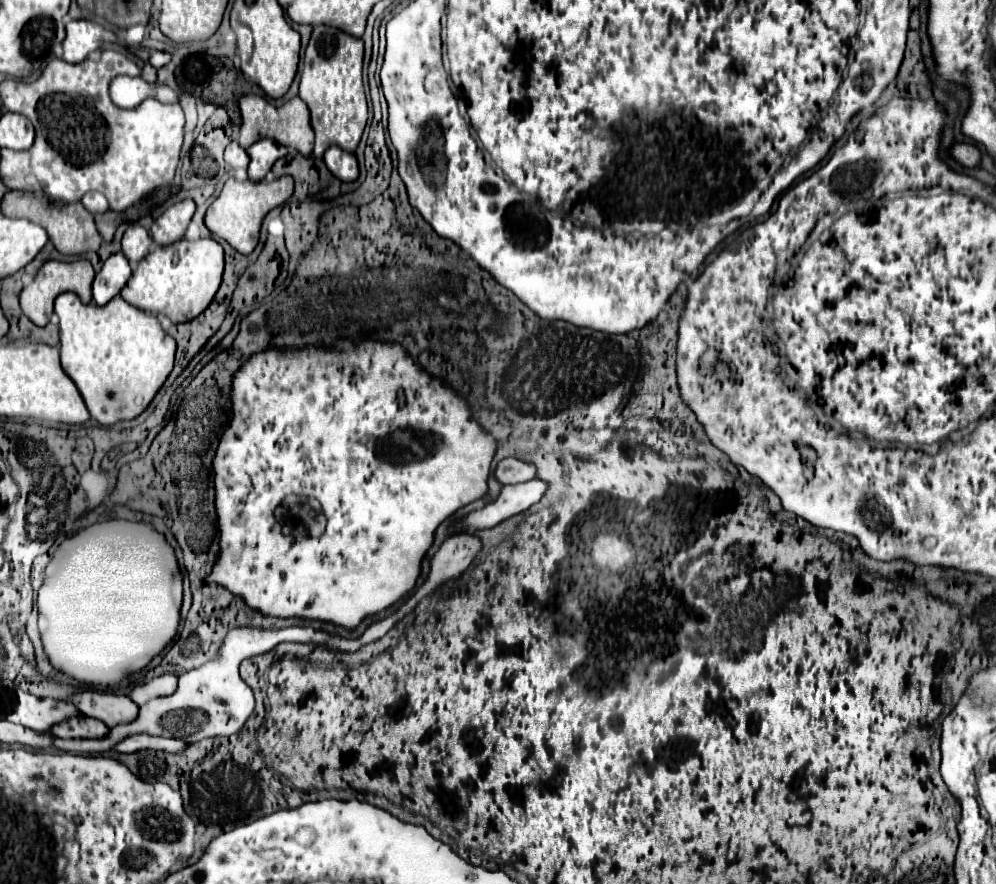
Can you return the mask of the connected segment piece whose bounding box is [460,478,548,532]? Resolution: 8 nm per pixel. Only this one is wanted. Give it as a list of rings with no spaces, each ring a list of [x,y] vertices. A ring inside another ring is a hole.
[[[532,478],[528,482],[518,482],[512,486],[504,486],[500,496],[494,502],[490,502],[482,510],[468,514],[460,522],[460,528],[468,530],[468,532],[492,528],[492,526],[500,524],[502,520],[516,516],[516,514],[528,510],[532,504],[540,502],[540,498],[544,496],[546,490],[548,490],[548,482],[544,482],[540,478]]]

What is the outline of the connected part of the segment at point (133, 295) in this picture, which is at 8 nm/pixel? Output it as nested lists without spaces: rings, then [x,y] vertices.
[[[182,238],[170,246],[158,246],[144,260],[140,260],[136,272],[120,294],[128,304],[154,314],[162,312],[174,324],[188,322],[196,318],[206,306],[210,306],[216,290],[220,288],[222,270],[224,250],[216,240],[202,238],[190,242]]]

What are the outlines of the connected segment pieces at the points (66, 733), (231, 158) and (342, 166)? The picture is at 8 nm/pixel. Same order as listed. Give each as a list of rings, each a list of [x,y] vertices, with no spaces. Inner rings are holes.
[[[80,716],[80,718],[72,718],[66,720],[58,726],[54,726],[50,732],[58,738],[104,738],[104,734],[108,734],[108,726],[104,726],[104,722],[96,720],[96,718],[88,718],[88,716]]]
[[[236,140],[226,146],[224,160],[226,160],[226,164],[228,164],[230,168],[234,168],[234,170],[236,170],[236,168],[248,168],[248,162],[250,162],[246,150],[244,150]]]
[[[332,146],[324,152],[324,162],[328,170],[342,182],[354,182],[358,178],[358,160],[354,154]]]

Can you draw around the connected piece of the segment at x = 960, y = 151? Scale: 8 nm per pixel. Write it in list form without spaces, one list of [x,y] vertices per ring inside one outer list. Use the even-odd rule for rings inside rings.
[[[954,144],[948,154],[960,164],[960,166],[966,166],[966,168],[974,168],[978,162],[980,162],[980,152],[976,146],[972,144]]]

